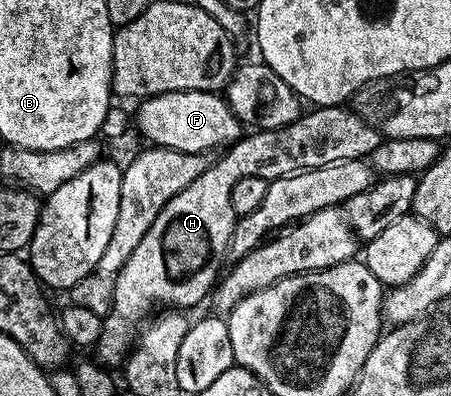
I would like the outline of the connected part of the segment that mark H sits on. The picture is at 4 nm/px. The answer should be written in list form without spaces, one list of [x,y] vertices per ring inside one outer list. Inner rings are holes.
[[[344,104],[312,108],[309,109],[309,114],[308,111],[301,113],[300,119],[294,124],[286,124],[282,128],[273,130],[257,129],[256,134],[245,133],[227,147],[221,153],[224,155],[221,158],[217,157],[212,165],[206,168],[206,172],[198,176],[198,180],[186,184],[182,192],[178,192],[165,204],[162,212],[158,212],[154,224],[150,224],[150,232],[142,236],[130,260],[126,260],[126,264],[122,264],[122,268],[114,276],[116,279],[114,300],[110,312],[103,315],[102,336],[96,341],[94,347],[95,353],[100,353],[99,361],[105,367],[123,367],[128,355],[132,353],[132,347],[146,319],[153,313],[152,306],[188,308],[184,306],[196,306],[203,298],[205,301],[211,295],[222,274],[220,265],[223,264],[224,258],[229,257],[232,233],[238,219],[234,212],[234,204],[230,204],[230,192],[234,192],[234,184],[238,184],[242,176],[262,176],[269,180],[284,178],[288,174],[322,168],[338,160],[367,159],[371,156],[374,148],[382,140],[382,135],[363,114],[352,108],[347,110],[348,108]]]

